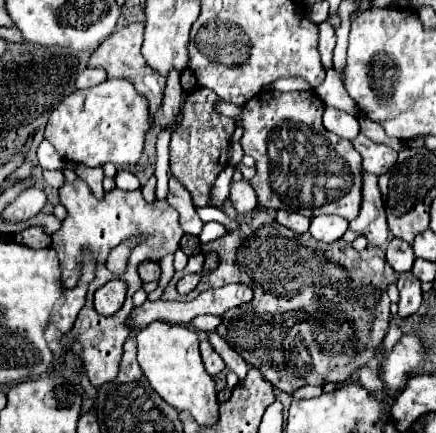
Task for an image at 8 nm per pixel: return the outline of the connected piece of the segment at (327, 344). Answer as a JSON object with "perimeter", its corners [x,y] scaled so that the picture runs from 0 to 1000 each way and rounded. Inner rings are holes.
{"perimeter":[[[528,462],[509,471],[509,490],[550,527],[523,531],[523,545],[509,545],[509,554],[463,564],[459,587],[436,591],[427,619],[399,633],[372,693],[445,693],[468,670],[537,651],[578,665],[583,693],[514,721],[495,767],[578,850],[592,850],[628,896],[661,910],[702,887],[739,891],[748,882],[794,882],[803,864],[844,841],[858,827],[858,804],[885,776],[894,730],[894,688],[885,670],[908,651],[908,628],[890,610],[876,624],[853,614],[867,573],[817,582],[789,554],[743,564],[706,536],[679,540],[638,517],[606,480],[583,480],[546,499]],[[482,577],[505,591],[505,614],[468,633],[463,651],[431,684],[408,679],[404,651],[436,628],[459,628],[468,591]],[[683,656],[688,674],[670,674]]]}

